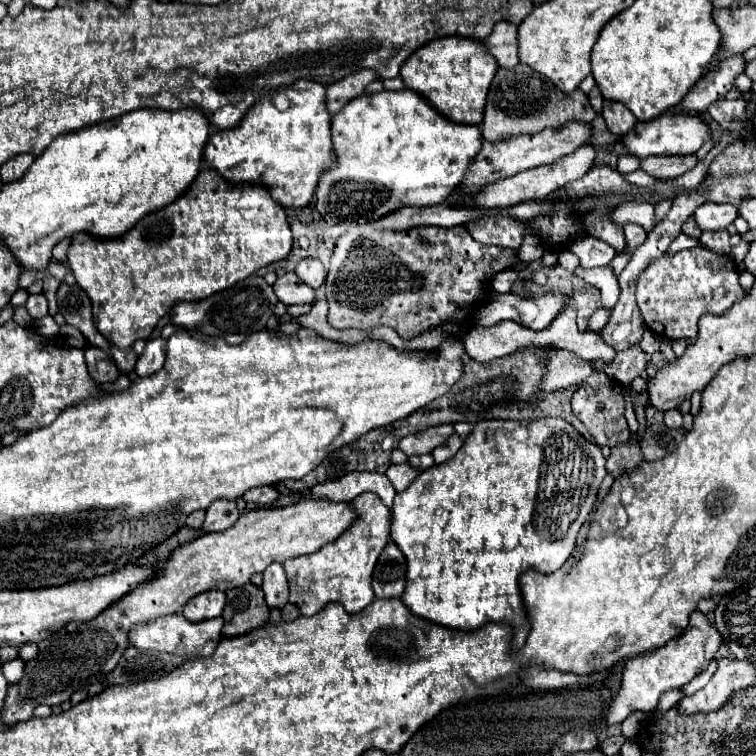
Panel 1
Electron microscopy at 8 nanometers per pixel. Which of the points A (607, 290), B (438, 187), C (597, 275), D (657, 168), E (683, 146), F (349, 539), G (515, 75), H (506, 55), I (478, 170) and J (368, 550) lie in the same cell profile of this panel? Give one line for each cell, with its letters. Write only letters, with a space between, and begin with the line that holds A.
A C
B
D
E
F J
G
H
I

